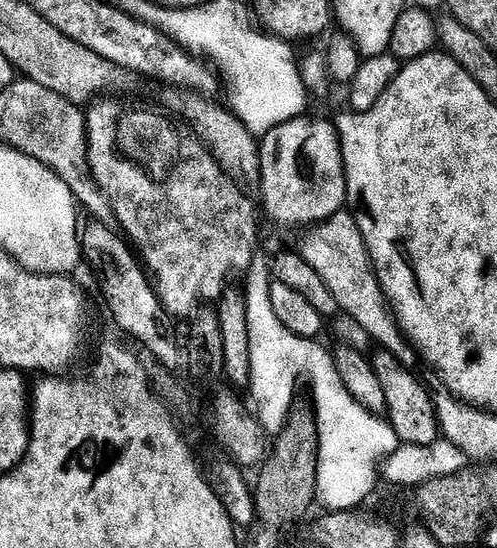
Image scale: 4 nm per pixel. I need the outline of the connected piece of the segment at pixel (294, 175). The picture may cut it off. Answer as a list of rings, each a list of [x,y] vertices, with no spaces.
[[[300,118],[269,130],[259,147],[261,202],[267,216],[283,228],[310,229],[347,203],[347,175],[339,130],[330,119]]]

